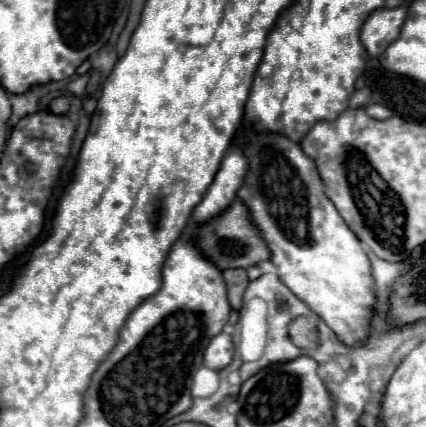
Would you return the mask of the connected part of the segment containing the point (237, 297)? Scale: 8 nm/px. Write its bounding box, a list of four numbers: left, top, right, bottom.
[223,269,249,309]

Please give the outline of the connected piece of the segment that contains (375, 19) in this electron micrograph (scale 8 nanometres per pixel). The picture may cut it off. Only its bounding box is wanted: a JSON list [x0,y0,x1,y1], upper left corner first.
[361,7,405,57]

